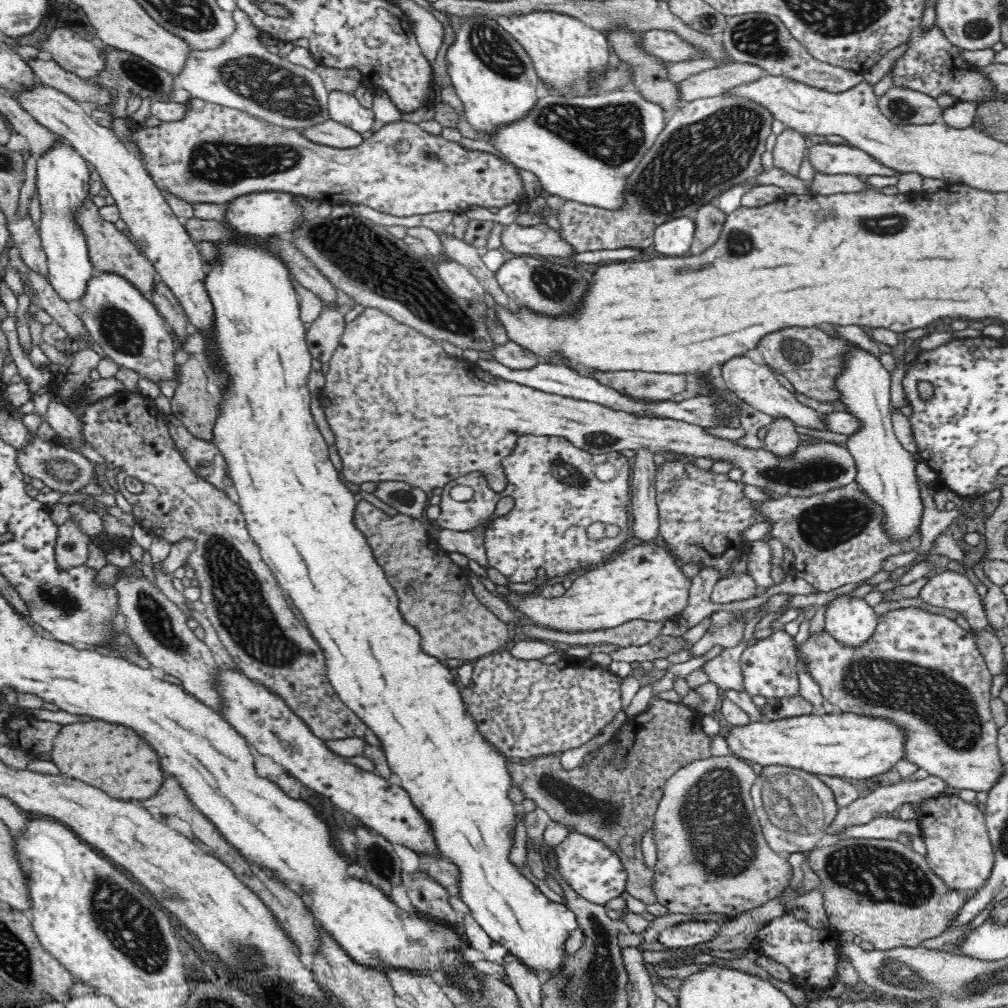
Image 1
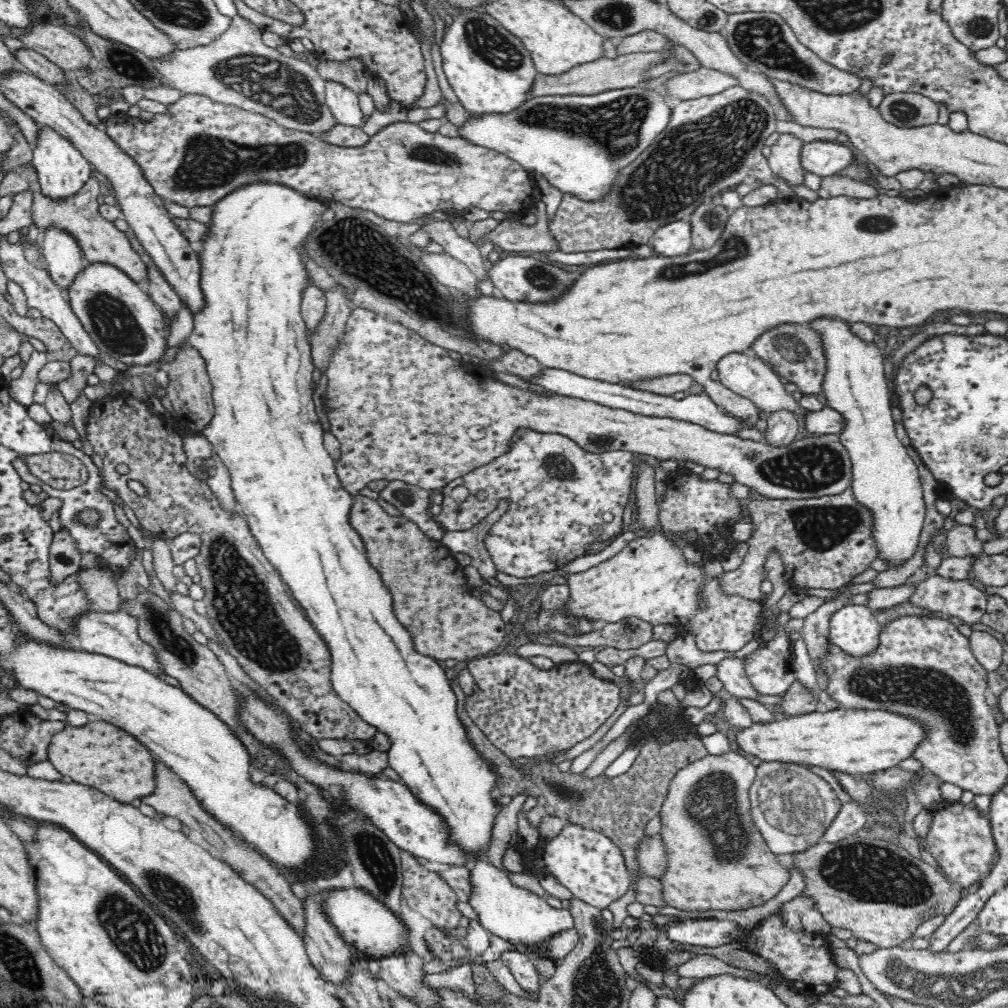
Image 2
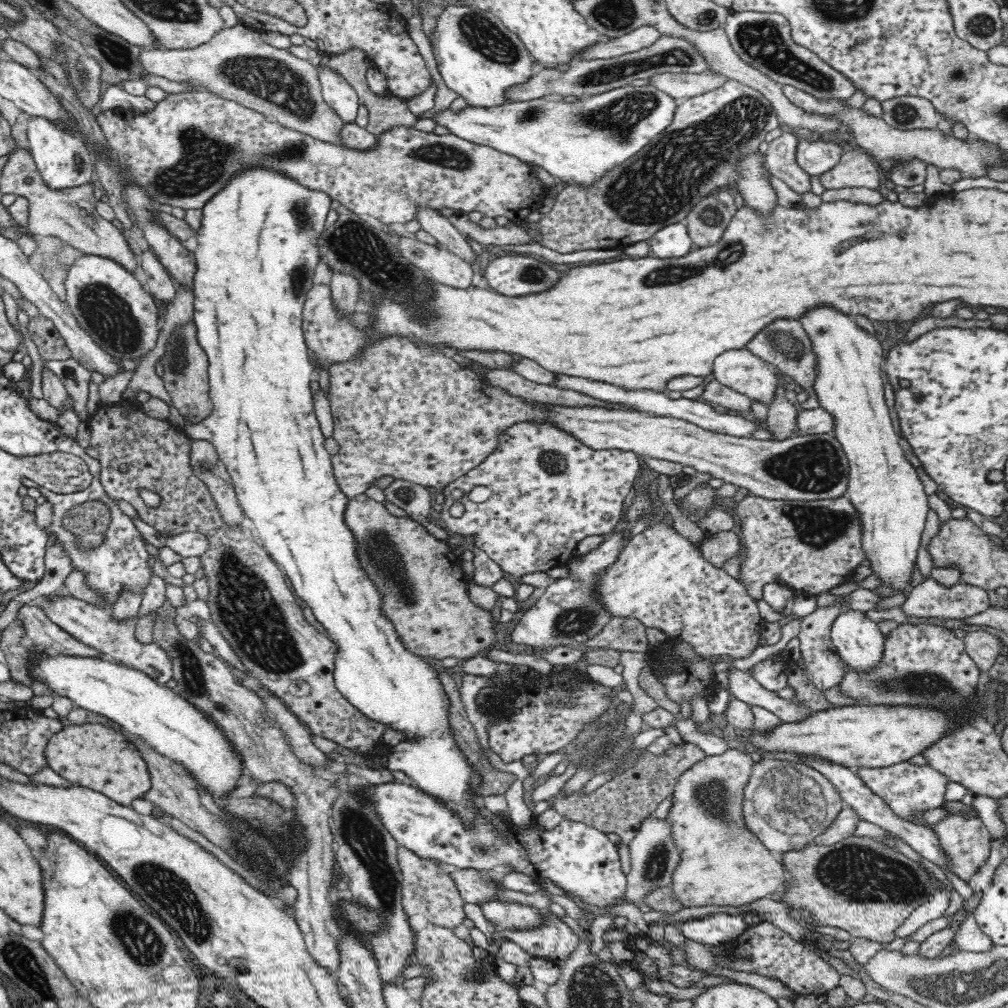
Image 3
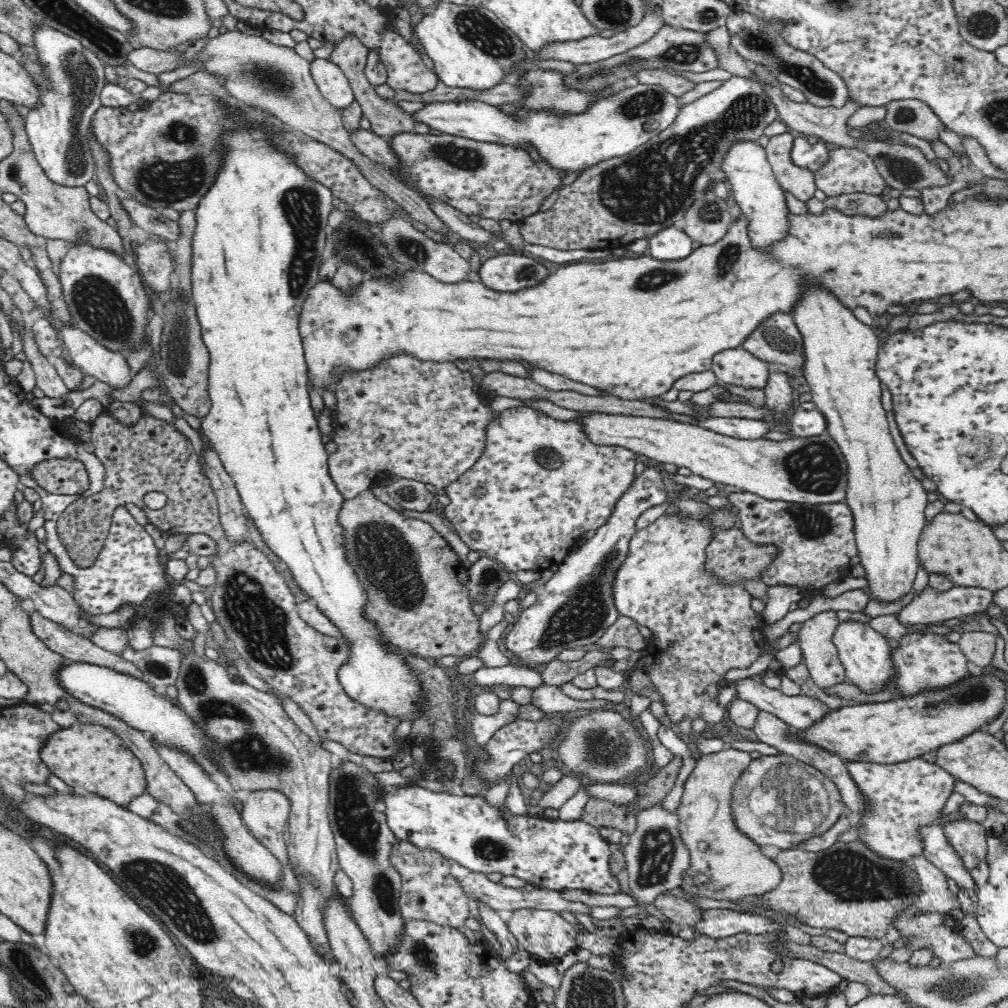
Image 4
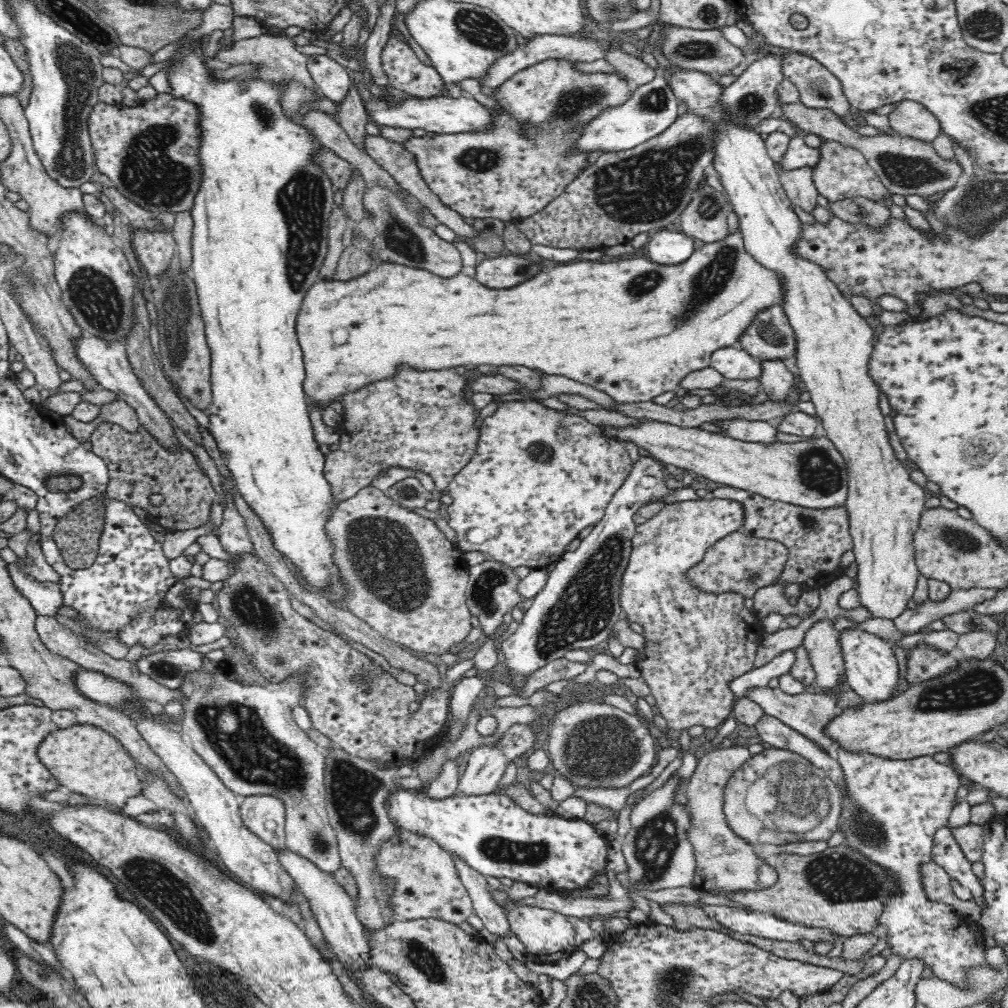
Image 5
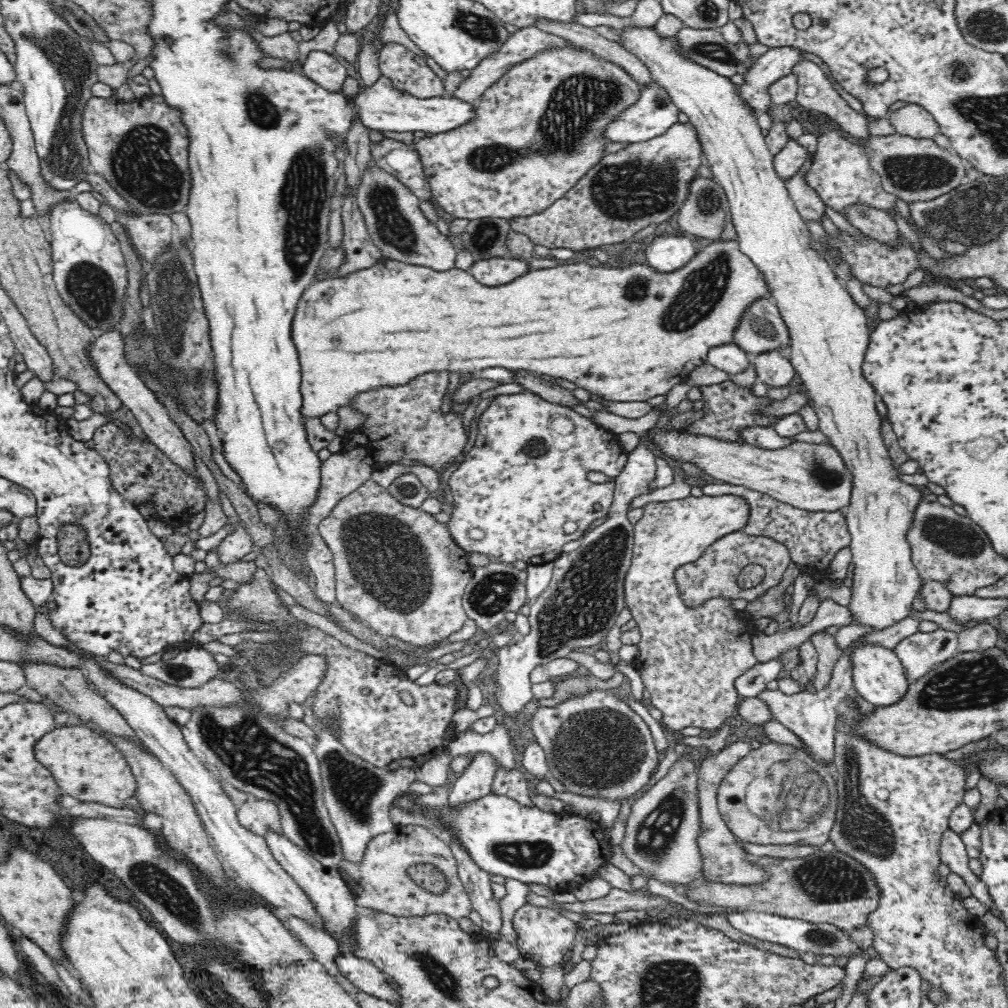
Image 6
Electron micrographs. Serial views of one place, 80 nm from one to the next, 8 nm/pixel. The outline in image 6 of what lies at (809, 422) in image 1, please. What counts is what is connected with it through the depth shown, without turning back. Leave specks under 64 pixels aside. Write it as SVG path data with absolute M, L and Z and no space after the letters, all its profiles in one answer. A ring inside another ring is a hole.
M734 342L720 344L720 346L712 346L712 348L706 352L706 360L712 366L730 375L746 370L749 362L752 364L750 354L742 350L742 348Z

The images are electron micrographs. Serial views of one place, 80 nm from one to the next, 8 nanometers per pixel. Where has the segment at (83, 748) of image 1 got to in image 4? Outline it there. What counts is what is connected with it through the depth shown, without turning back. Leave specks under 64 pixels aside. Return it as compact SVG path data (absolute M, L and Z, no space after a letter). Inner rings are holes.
M72 724L72 728L58 730L48 736L41 750L41 759L60 780L70 786L80 786L86 792L108 798L126 807L136 796L147 792L147 782L140 760L122 744L122 739L108 728L95 724Z

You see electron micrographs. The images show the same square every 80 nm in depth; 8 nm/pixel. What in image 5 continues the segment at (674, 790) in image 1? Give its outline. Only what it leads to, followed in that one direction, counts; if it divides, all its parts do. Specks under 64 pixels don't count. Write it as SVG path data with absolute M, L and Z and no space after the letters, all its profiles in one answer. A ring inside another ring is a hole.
M740 741L731 747L706 753L689 778L685 790L687 809L691 816L688 840L694 845L696 857L696 881L693 886L697 892L706 891L720 894L769 888L778 879L772 866L764 863L752 849L751 843L741 839L726 823L722 812L722 790L733 772L750 758L745 742Z

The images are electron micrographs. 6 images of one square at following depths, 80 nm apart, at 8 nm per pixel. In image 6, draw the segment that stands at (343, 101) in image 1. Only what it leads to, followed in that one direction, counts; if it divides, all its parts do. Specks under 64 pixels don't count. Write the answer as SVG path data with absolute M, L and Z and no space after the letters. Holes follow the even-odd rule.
M322 50L310 52L301 66L306 76L332 92L341 90L343 85L352 79L348 73L350 67L343 60L338 60Z

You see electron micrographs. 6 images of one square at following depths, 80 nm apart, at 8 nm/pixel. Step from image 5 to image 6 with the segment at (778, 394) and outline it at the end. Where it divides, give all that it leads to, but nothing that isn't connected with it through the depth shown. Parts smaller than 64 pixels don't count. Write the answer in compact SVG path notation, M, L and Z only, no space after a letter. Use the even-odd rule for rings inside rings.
M774 348L774 350L751 356L751 361L757 377L771 388L790 384L796 374L791 361L782 354L782 348Z

